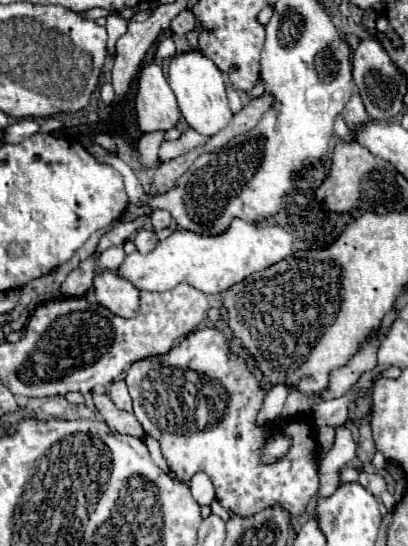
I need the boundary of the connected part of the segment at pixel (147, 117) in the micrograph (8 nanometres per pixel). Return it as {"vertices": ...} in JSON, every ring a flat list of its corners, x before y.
{"vertices":[[147,64,139,70,135,110,141,132,169,130,177,124,181,112,161,66]]}

